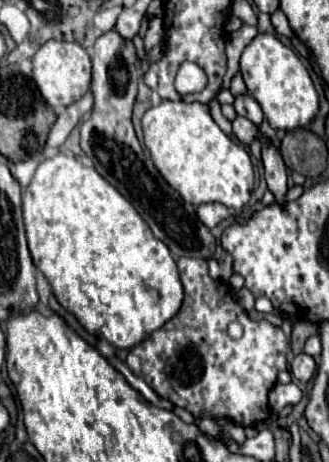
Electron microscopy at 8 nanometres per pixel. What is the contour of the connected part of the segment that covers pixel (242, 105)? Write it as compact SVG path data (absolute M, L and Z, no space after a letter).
M244 94L244 96L236 96L236 100L234 100L234 108L236 108L236 114L238 114L238 116L244 116L244 118L252 120L254 124L260 124L260 122L264 120L262 108L260 108L258 102L254 102L254 98L250 98L248 94Z

